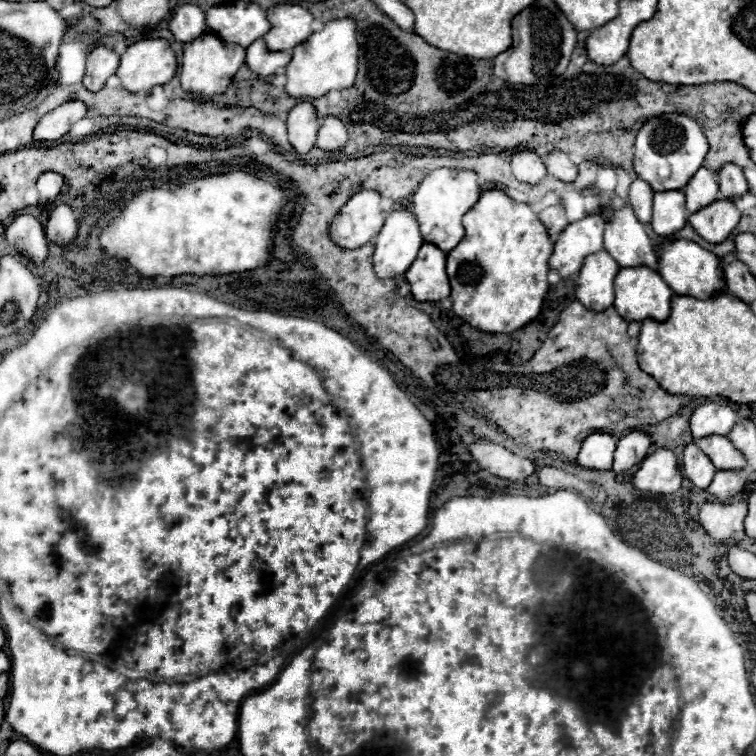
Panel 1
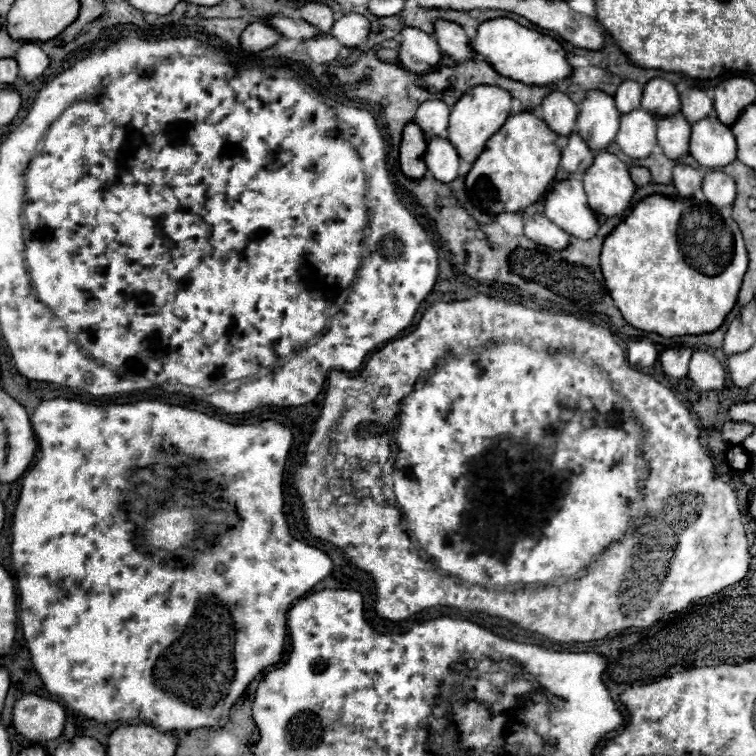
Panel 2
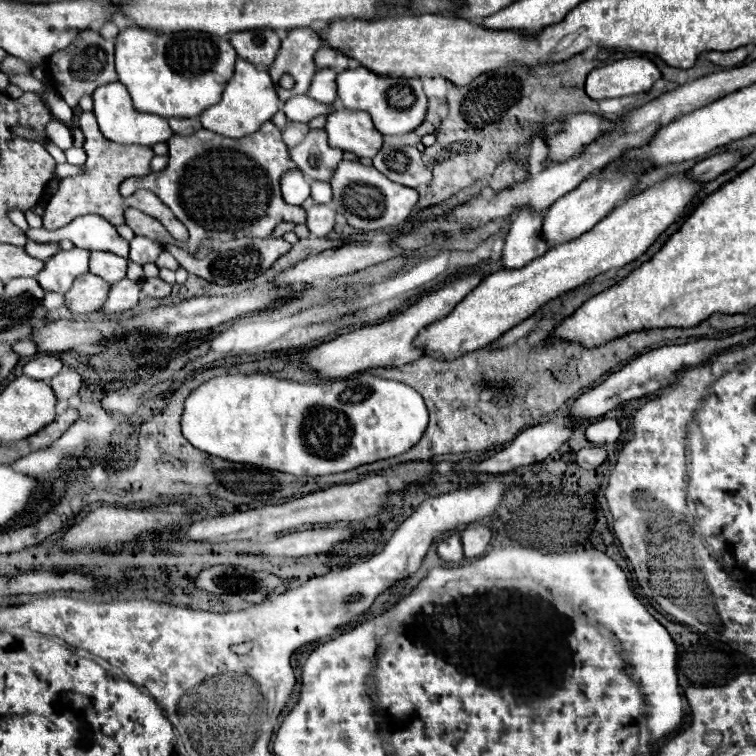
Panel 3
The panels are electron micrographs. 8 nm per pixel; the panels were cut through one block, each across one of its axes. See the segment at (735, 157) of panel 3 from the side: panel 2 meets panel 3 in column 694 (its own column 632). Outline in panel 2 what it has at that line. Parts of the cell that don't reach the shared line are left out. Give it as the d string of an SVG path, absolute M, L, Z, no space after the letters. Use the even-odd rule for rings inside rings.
M630 166L628 172L630 172L630 178L634 180L636 186L644 186L644 184L650 182L650 172L642 166Z

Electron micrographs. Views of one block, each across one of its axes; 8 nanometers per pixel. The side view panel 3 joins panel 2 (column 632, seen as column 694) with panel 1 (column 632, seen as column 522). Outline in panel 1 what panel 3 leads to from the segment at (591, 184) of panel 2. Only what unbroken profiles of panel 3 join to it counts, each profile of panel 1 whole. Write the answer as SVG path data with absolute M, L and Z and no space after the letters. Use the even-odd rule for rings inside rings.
M634 266L634 268L620 268L618 276L614 278L614 288L616 288L616 300L614 308L626 322L642 322L646 318L656 318L656 320L666 320L670 316L670 298L674 296L672 288L662 280L662 276L648 268L648 266Z

